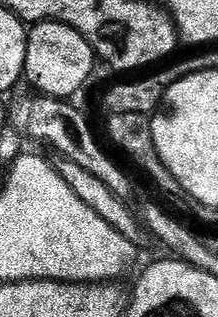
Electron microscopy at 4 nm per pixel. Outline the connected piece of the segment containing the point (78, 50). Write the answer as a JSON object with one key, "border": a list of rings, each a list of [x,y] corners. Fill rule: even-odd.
{"border":[[[36,23],[27,32],[27,52],[25,53],[26,82],[36,87],[40,96],[48,99],[70,100],[91,79],[95,71],[97,56],[95,50],[73,29],[64,23]]]}

